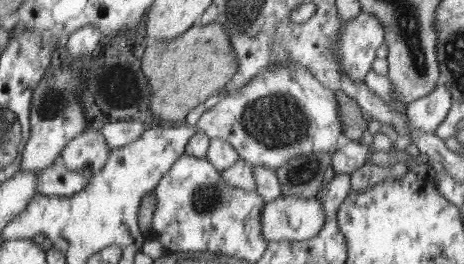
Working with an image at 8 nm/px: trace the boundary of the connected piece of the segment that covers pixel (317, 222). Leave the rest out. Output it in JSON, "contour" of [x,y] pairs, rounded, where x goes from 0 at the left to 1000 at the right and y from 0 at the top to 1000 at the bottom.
{"contour":[[[614,739],[573,765],[565,799],[567,890],[580,924],[597,913],[651,913],[692,879],[703,803],[688,754]]]}

